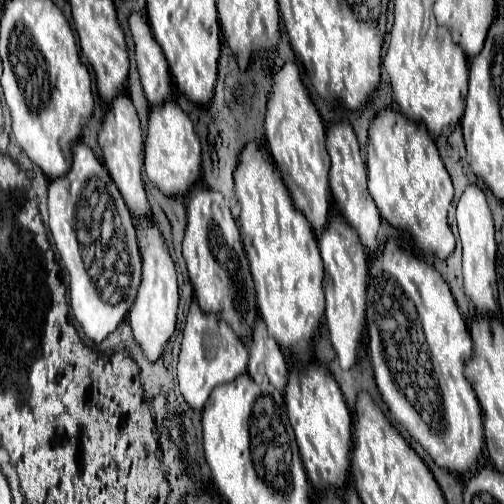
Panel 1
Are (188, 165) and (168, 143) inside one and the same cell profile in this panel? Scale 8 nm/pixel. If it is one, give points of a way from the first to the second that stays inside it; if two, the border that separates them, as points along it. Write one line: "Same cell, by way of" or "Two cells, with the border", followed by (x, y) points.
Same cell, by way of (178, 157)

